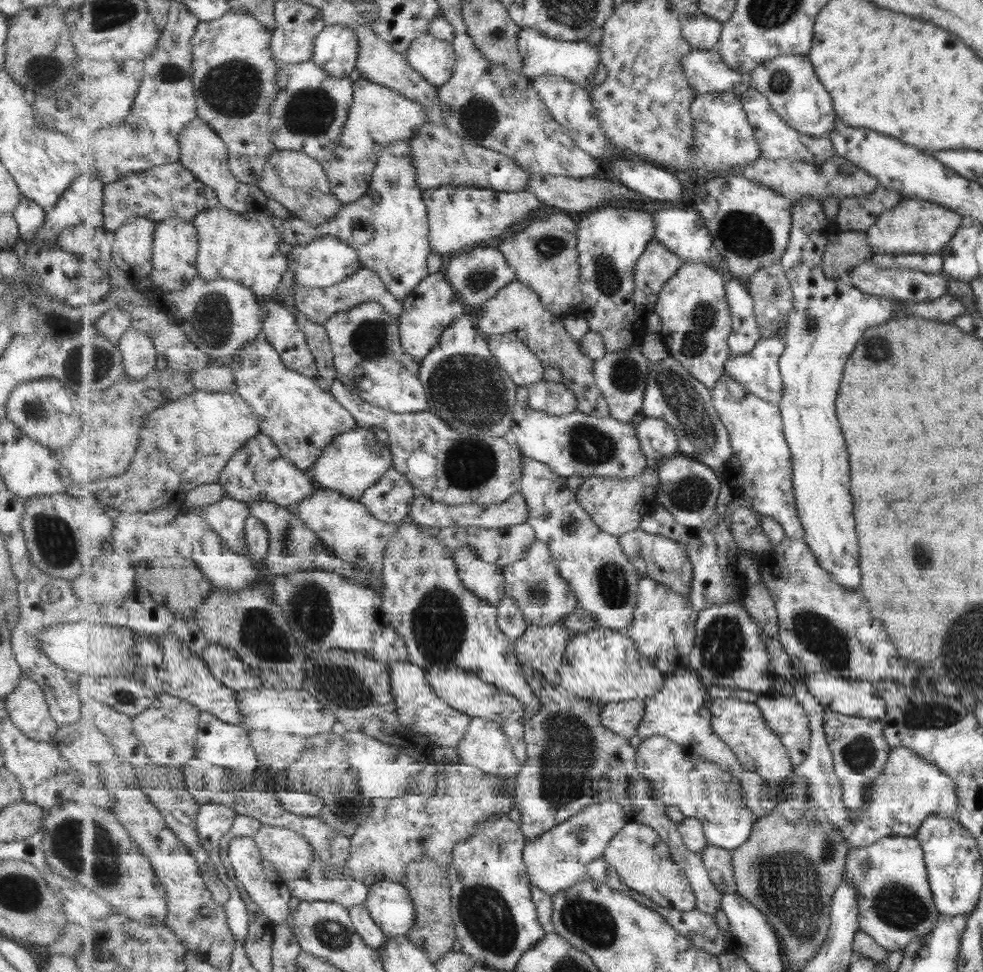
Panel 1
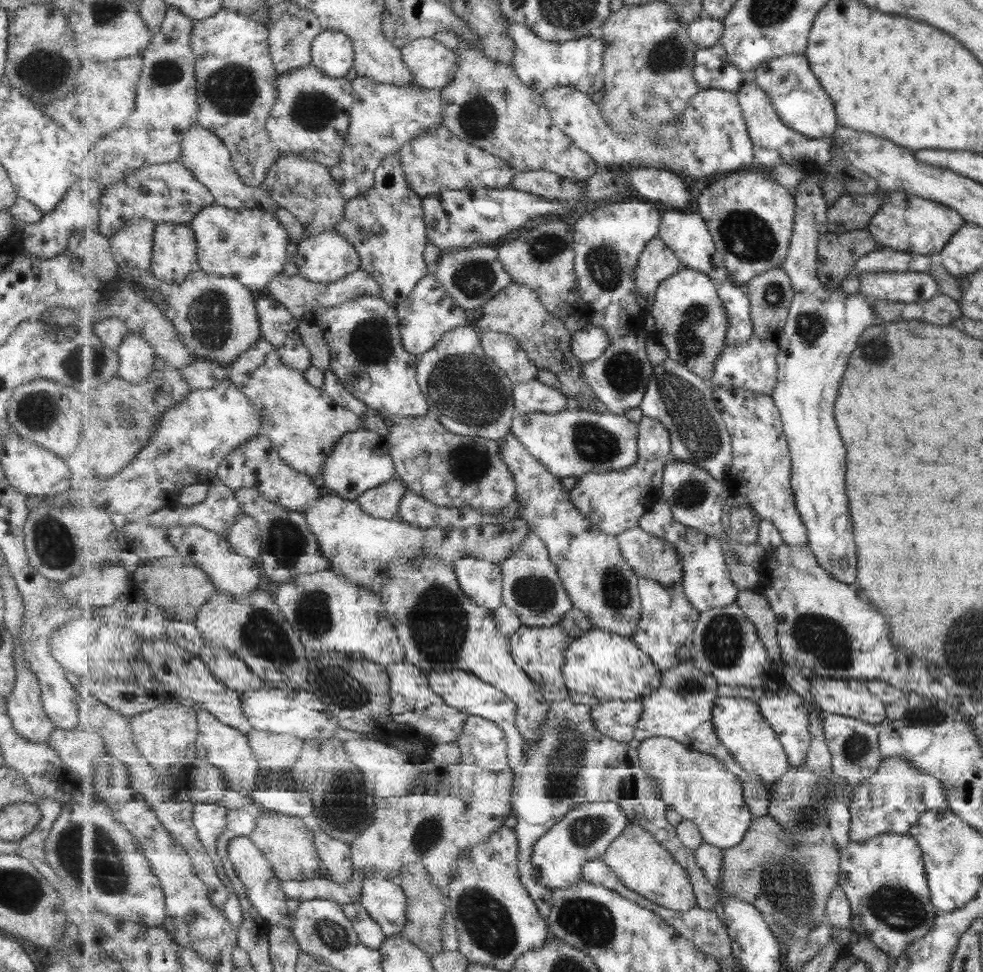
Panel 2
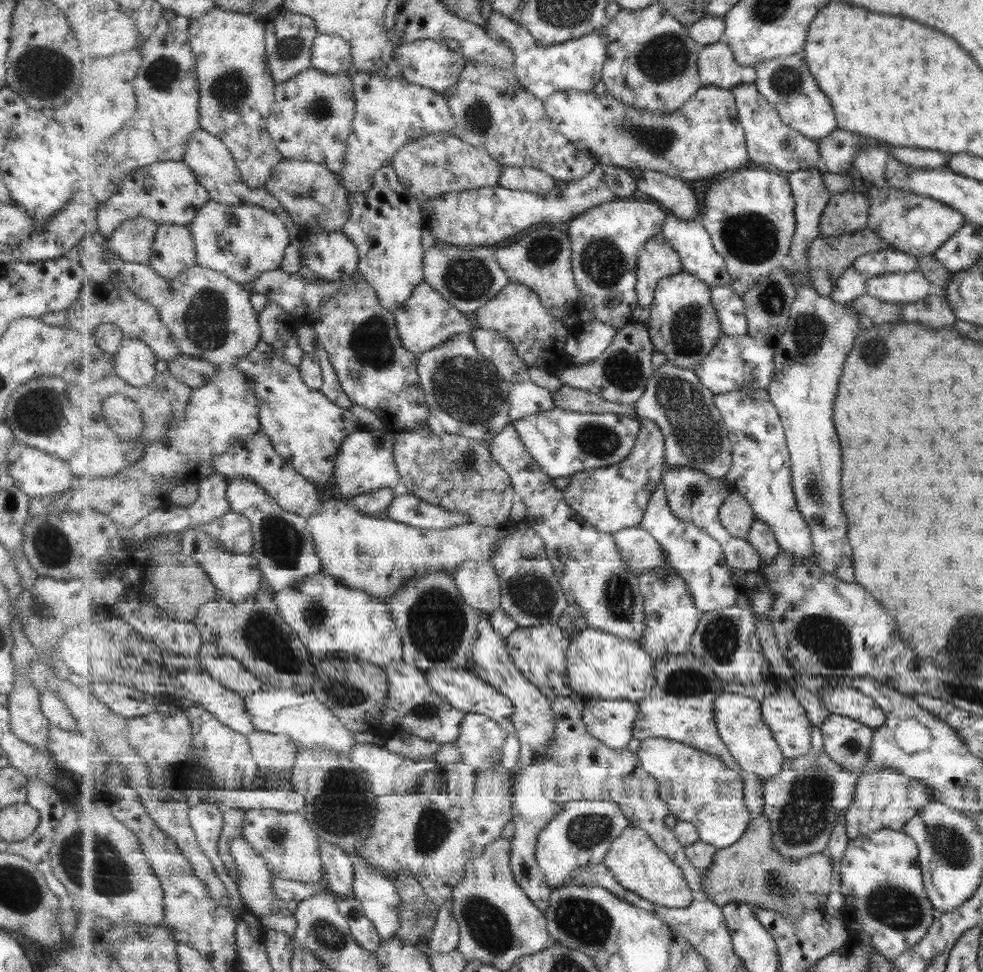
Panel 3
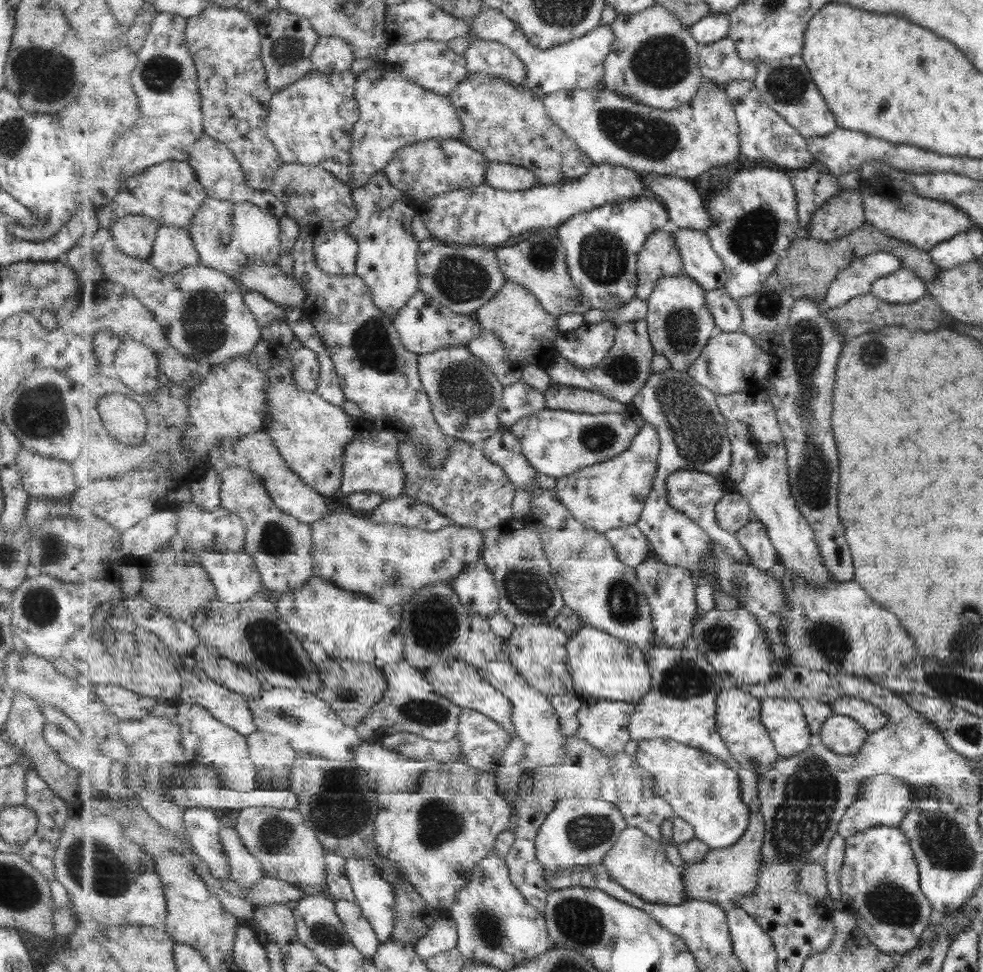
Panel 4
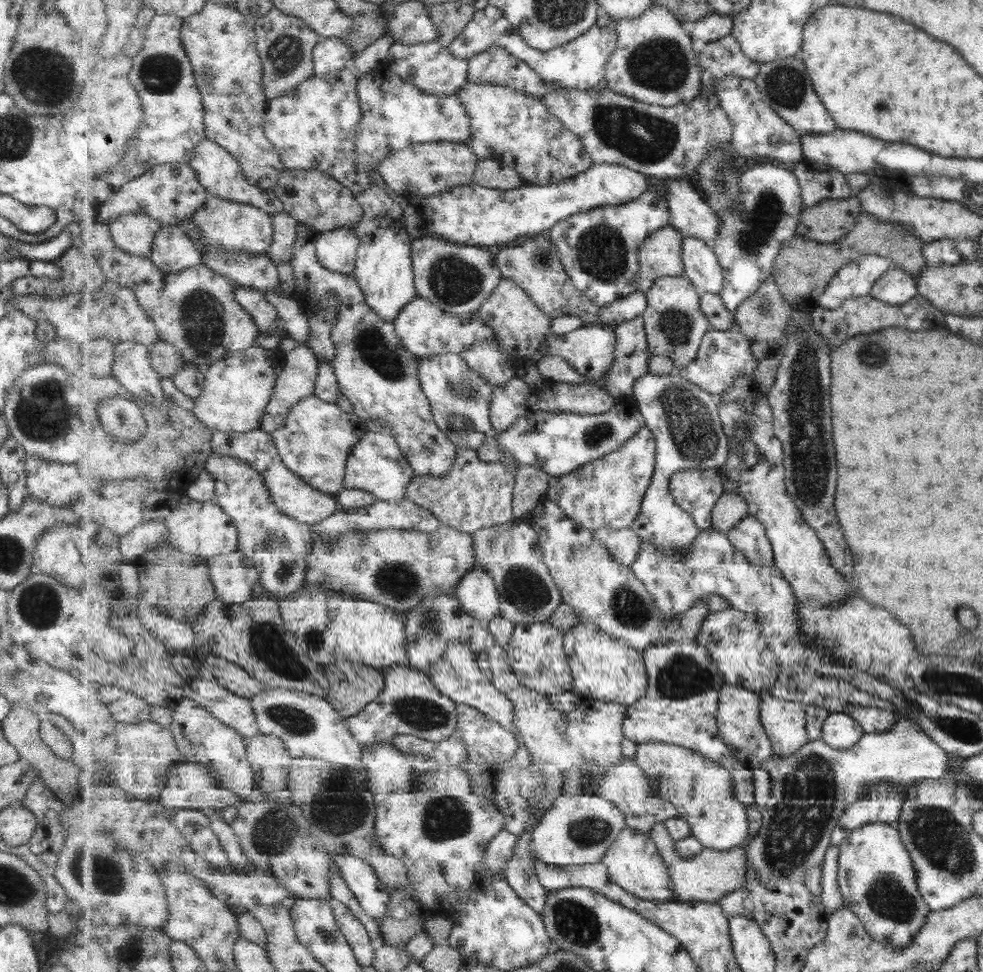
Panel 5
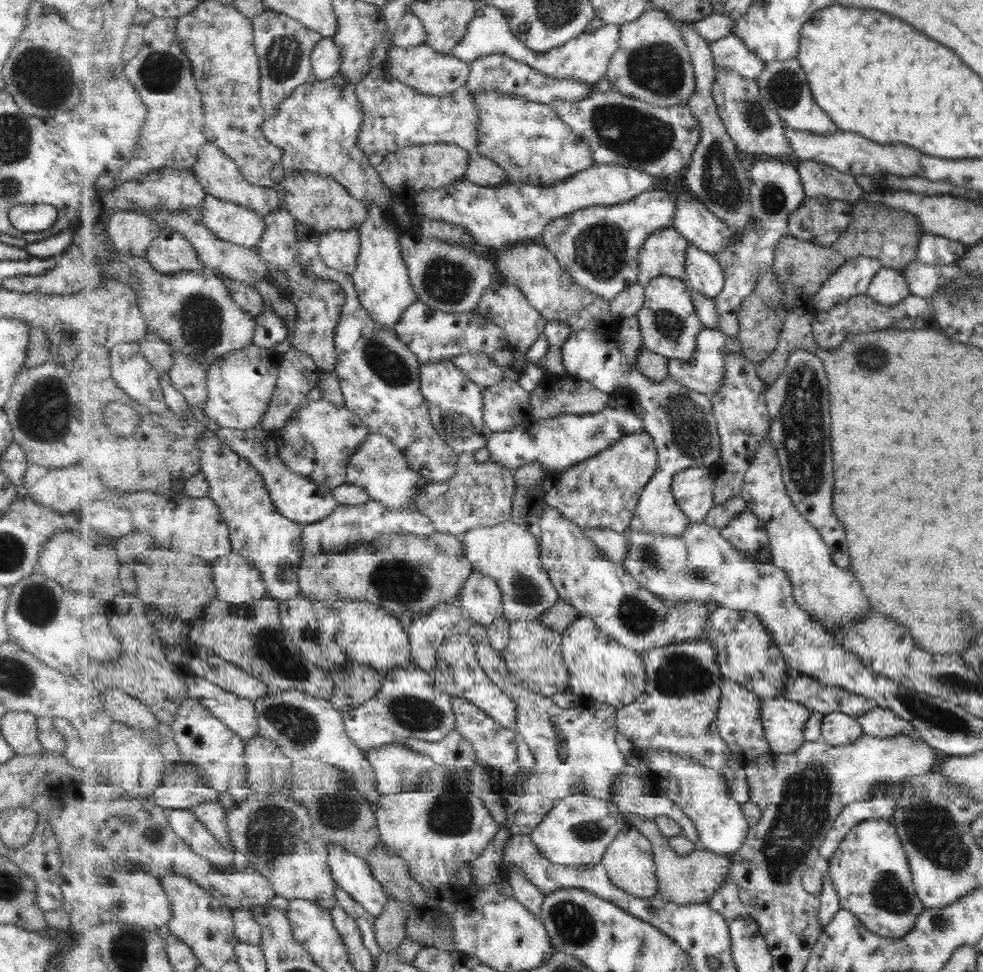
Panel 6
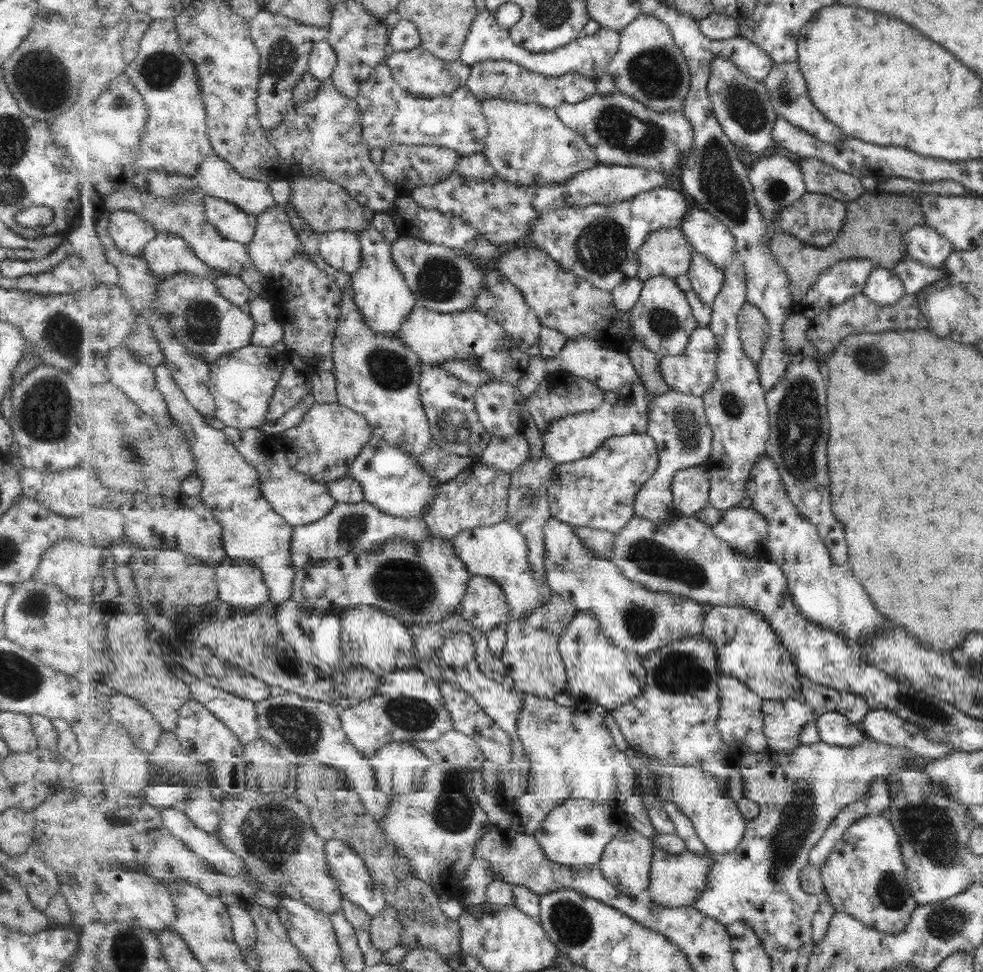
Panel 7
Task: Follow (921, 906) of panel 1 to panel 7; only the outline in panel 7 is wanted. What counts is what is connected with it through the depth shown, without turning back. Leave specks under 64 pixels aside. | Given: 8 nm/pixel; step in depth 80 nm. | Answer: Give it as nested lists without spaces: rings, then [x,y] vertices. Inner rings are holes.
[[[886,814],[867,815],[853,822],[821,867],[826,893],[836,912],[846,912],[882,933],[900,933],[918,906],[909,892],[900,852],[900,840]]]

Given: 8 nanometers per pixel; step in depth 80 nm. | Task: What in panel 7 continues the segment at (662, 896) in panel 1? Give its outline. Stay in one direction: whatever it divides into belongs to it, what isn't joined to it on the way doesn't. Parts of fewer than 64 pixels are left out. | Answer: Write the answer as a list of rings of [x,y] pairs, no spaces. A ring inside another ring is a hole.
[[[631,825],[625,826],[616,838],[607,846],[599,866],[604,875],[617,887],[617,890],[633,897],[642,897],[646,894],[652,881],[652,862],[654,848],[651,839],[637,832]]]

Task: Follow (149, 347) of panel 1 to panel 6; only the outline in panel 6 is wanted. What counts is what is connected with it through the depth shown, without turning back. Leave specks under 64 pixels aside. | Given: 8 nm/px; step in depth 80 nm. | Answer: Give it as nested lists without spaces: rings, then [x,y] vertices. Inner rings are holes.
[[[125,342],[115,345],[110,352],[115,382],[136,400],[140,409],[147,407],[157,414],[166,414],[169,408],[161,388],[161,372],[148,362],[141,345]]]

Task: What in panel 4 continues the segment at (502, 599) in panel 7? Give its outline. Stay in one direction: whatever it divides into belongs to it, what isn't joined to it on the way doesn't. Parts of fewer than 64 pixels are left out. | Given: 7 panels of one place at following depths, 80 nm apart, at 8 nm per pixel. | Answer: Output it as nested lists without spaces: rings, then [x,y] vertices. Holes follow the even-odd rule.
[[[483,559],[469,563],[453,580],[453,587],[461,602],[484,619],[500,611],[499,589],[493,571]]]

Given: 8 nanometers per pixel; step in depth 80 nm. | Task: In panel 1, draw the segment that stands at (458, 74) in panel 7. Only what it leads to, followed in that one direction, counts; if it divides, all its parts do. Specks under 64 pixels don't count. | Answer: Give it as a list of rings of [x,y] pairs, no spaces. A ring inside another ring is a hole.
[[[432,34],[416,38],[405,57],[433,86],[443,86],[454,75],[456,50],[453,43]]]

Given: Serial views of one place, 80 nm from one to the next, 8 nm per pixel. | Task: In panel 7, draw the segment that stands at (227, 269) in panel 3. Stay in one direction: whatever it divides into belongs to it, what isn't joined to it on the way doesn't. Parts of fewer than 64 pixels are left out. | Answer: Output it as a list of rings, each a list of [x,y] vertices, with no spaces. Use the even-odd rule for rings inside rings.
[[[205,194],[202,199],[208,222],[221,236],[245,245],[253,242],[259,226],[258,215],[249,214],[223,198]]]

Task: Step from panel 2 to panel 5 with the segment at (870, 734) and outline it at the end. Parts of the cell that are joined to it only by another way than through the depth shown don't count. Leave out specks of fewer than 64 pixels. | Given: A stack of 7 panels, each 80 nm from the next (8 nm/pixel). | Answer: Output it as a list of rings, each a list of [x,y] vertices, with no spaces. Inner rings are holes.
[[[831,713],[822,729],[822,740],[836,750],[851,750],[866,733],[861,724],[845,713]]]

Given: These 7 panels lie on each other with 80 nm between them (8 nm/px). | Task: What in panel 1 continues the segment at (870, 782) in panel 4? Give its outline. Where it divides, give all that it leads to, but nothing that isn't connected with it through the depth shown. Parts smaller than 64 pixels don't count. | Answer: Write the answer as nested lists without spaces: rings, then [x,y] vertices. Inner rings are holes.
[[[905,747],[889,750],[886,759],[884,772],[873,780],[868,790],[869,802],[862,813],[853,818],[854,830],[848,837],[851,846],[863,848],[893,836],[914,837],[924,818],[929,815],[956,819],[956,786],[945,773]]]

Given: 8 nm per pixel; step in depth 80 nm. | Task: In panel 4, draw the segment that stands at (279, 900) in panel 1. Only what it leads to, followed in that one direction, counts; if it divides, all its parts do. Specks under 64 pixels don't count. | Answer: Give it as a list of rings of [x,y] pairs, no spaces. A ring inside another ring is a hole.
[[[222,826],[220,832],[231,878],[235,879],[246,892],[250,891],[266,875],[262,862],[245,847],[235,827]]]

